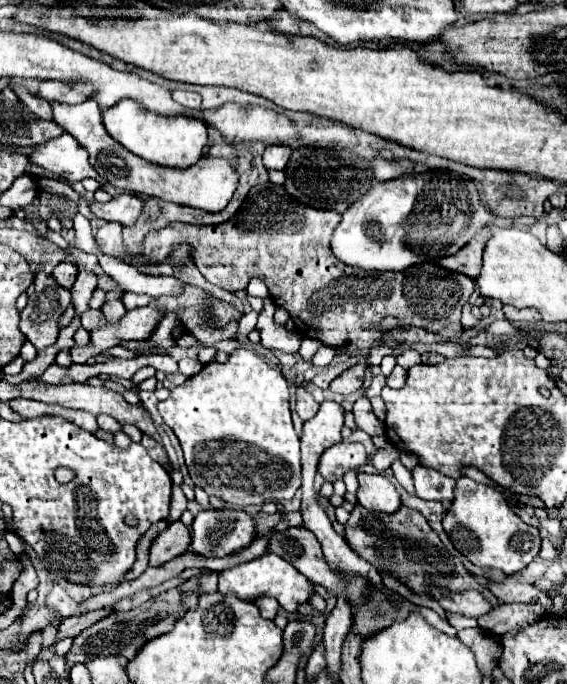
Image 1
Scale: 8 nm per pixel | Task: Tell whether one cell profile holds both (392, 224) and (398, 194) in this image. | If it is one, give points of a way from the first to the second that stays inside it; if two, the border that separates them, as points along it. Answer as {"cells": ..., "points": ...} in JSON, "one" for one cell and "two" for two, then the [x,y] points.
{"cells":"one","points":[[393,209]]}

